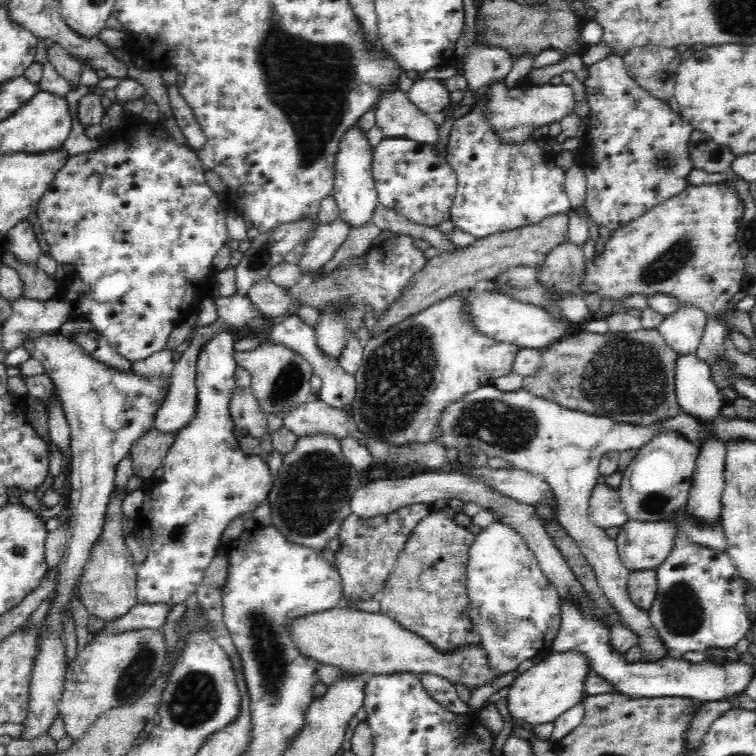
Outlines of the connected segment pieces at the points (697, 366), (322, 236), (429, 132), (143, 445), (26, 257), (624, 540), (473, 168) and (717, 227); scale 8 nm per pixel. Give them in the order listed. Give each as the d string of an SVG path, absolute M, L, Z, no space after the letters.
M694 354L678 355L675 369L676 398L682 412L703 423L712 423L726 400L710 379L708 363Z
M341 218L330 224L322 223L303 248L303 255L299 262L301 273L322 268L328 260L332 259L334 252L342 246L350 230L351 226Z
M402 90L382 93L377 97L376 122L385 138L407 138L437 148L439 126L427 114L418 110Z
M154 428L146 431L129 450L132 474L142 481L153 478L153 472L161 466L172 442L174 433L163 433Z
M26 219L10 228L6 235L5 246L6 250L16 257L18 263L36 265L41 255L36 235Z
M628 520L615 540L622 565L630 572L656 570L674 550L678 534L671 521Z
M480 112L468 113L468 116L455 121L444 153L457 174L457 191L451 206L451 221L455 228L481 239L536 224L553 214L568 212L571 204L565 189L565 173L554 162L556 157L542 150L539 142L528 139L524 144L505 143Z
M726 182L717 184L704 184L701 186L687 186L682 189L681 193L674 194L673 197L668 198L668 200L653 206L652 209L647 210L641 217L636 218L636 220L628 222L628 224L621 226L620 229L610 230L609 237L605 243L604 249L599 254L594 254L592 259L584 258L584 276L580 278L581 280L581 294L582 298L587 298L589 295L596 294L601 300L612 300L620 304L624 298L632 295L642 295L650 298L656 294L658 295L670 295L678 299L682 305L695 306L702 310L706 315L706 320L710 319L720 319L724 323L724 334L726 337L730 338L734 343L734 346L739 350L739 352L748 352L750 350L750 340L744 333L737 330L732 319L736 314L737 310L735 304L731 304L730 299L738 294L738 292L745 289L743 278L745 277L745 260L744 256L739 251L739 244L737 243L737 230L739 227L739 220L743 215L745 210L745 205L740 199L740 195L737 191L734 191L732 187Z

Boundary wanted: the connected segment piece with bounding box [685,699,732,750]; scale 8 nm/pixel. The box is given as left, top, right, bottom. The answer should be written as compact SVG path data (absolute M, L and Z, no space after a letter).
M726 699L705 702L691 720L691 727L685 736L685 748L697 750L700 742L702 742L702 738L706 734L708 726L714 723L726 710L730 709L732 709L732 703L726 701Z

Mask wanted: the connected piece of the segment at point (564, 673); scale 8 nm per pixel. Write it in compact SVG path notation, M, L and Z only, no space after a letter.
M579 651L551 652L526 672L519 674L508 687L506 704L508 714L516 724L548 724L564 714L566 710L583 702L585 694L585 678L590 671L589 659Z

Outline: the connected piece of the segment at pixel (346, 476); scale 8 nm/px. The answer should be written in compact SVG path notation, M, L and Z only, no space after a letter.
M302 435L297 438L295 447L282 459L279 475L274 481L272 491L267 497L272 509L273 526L286 539L310 546L320 552L328 540L336 538L342 522L351 514L350 500L362 485L358 470L351 466L342 454L339 440L331 435Z

